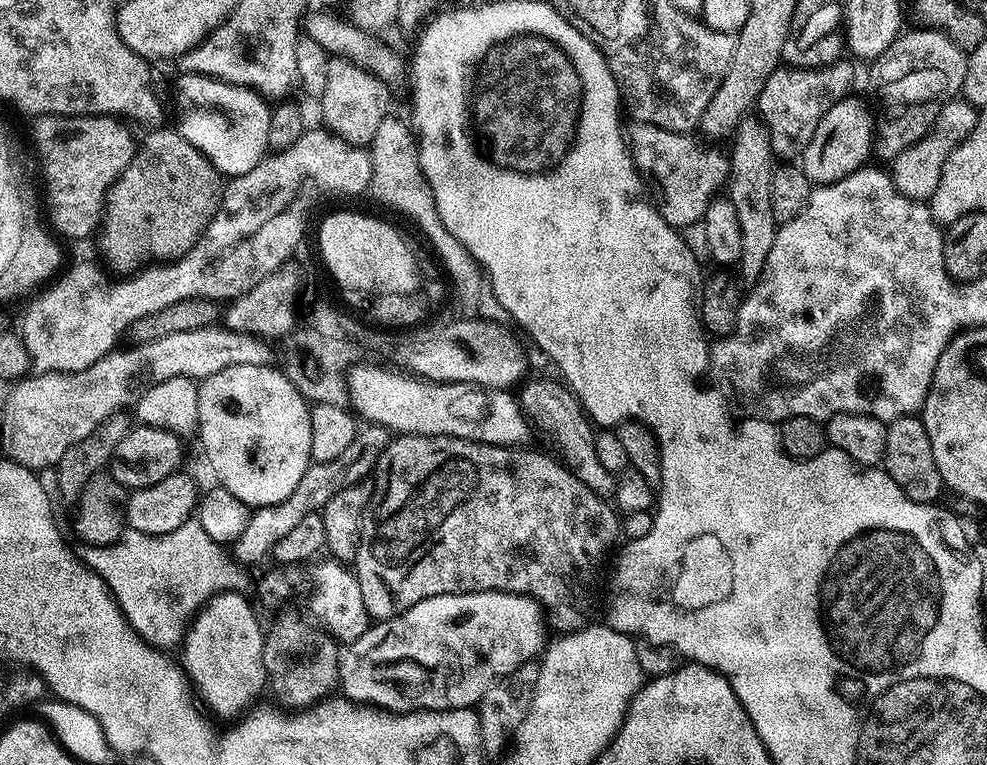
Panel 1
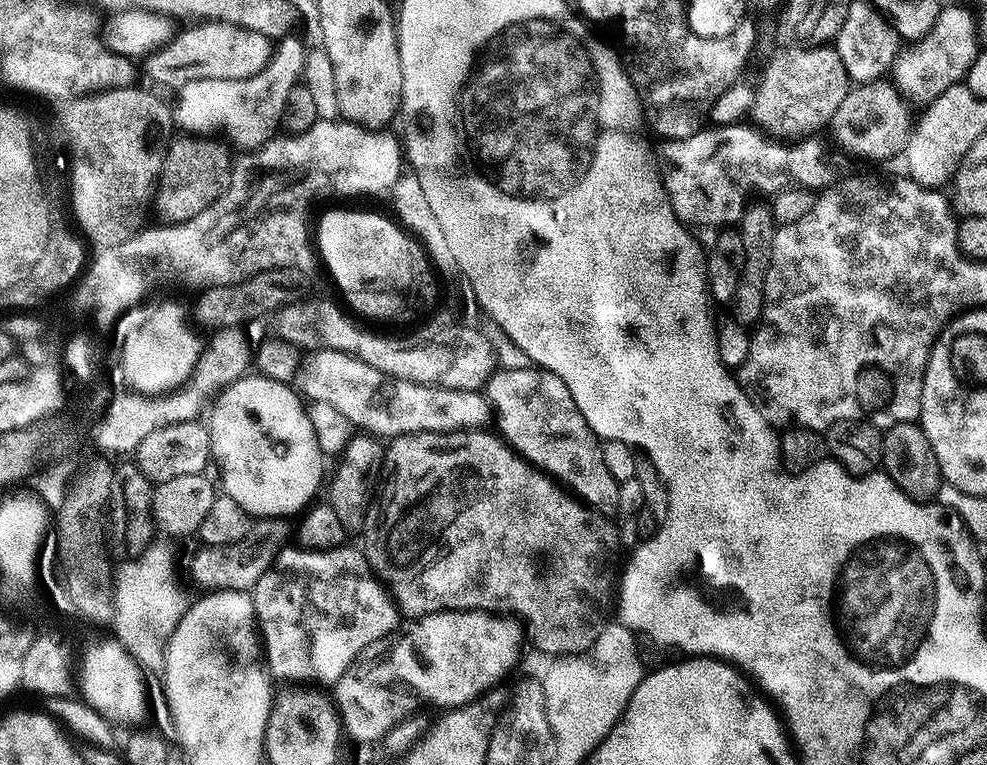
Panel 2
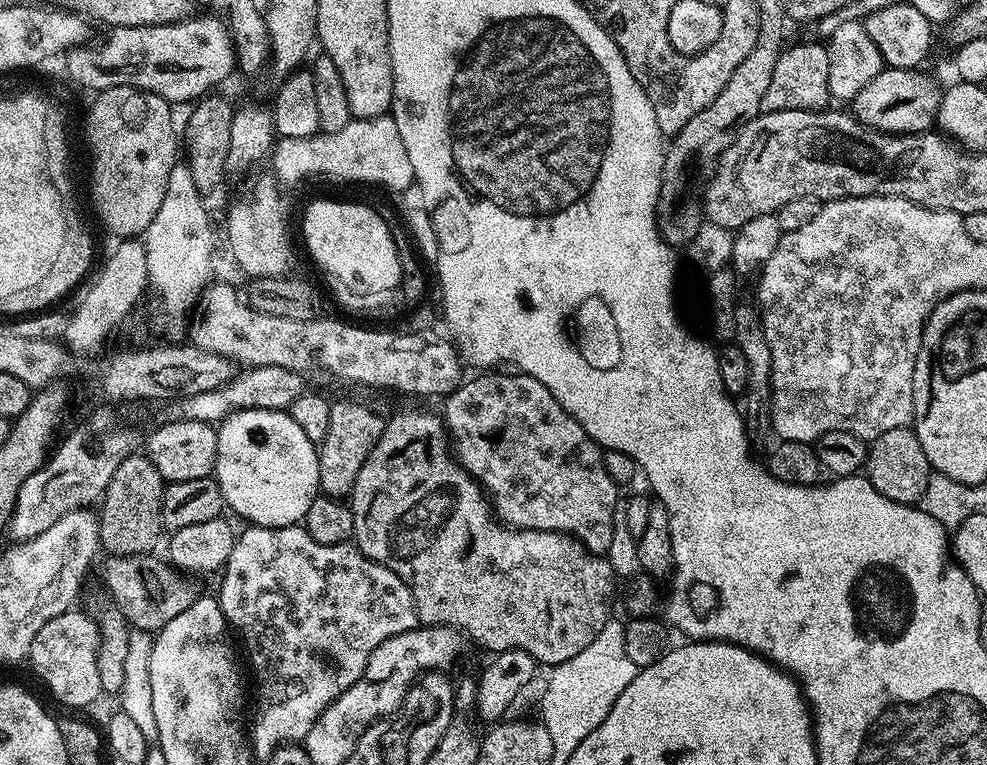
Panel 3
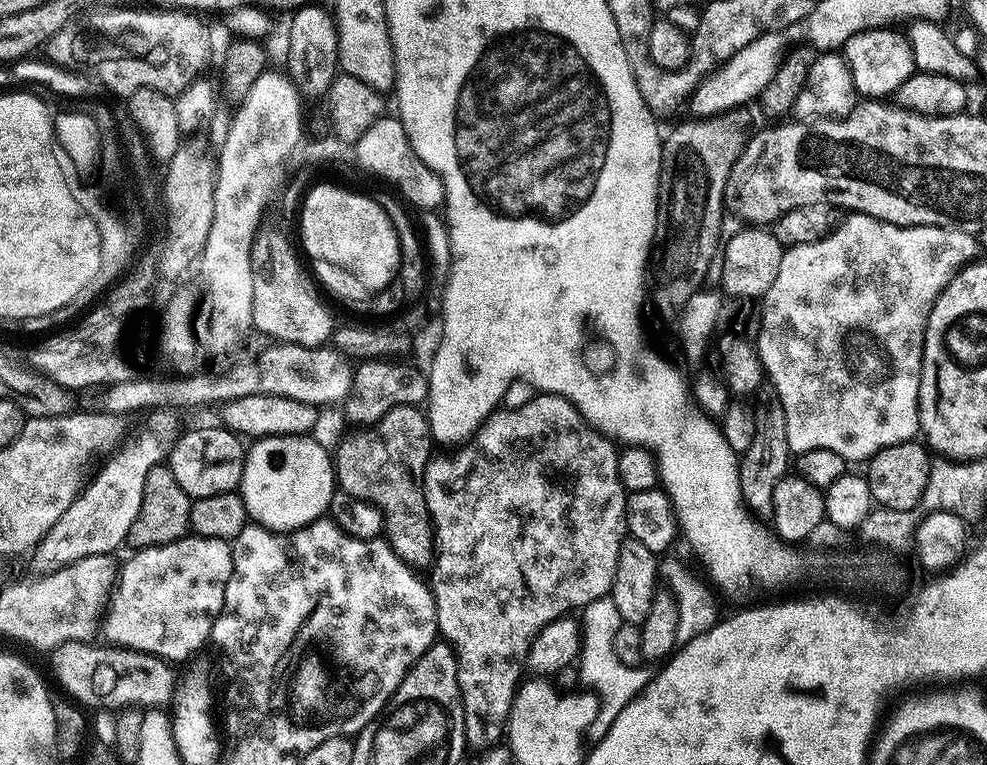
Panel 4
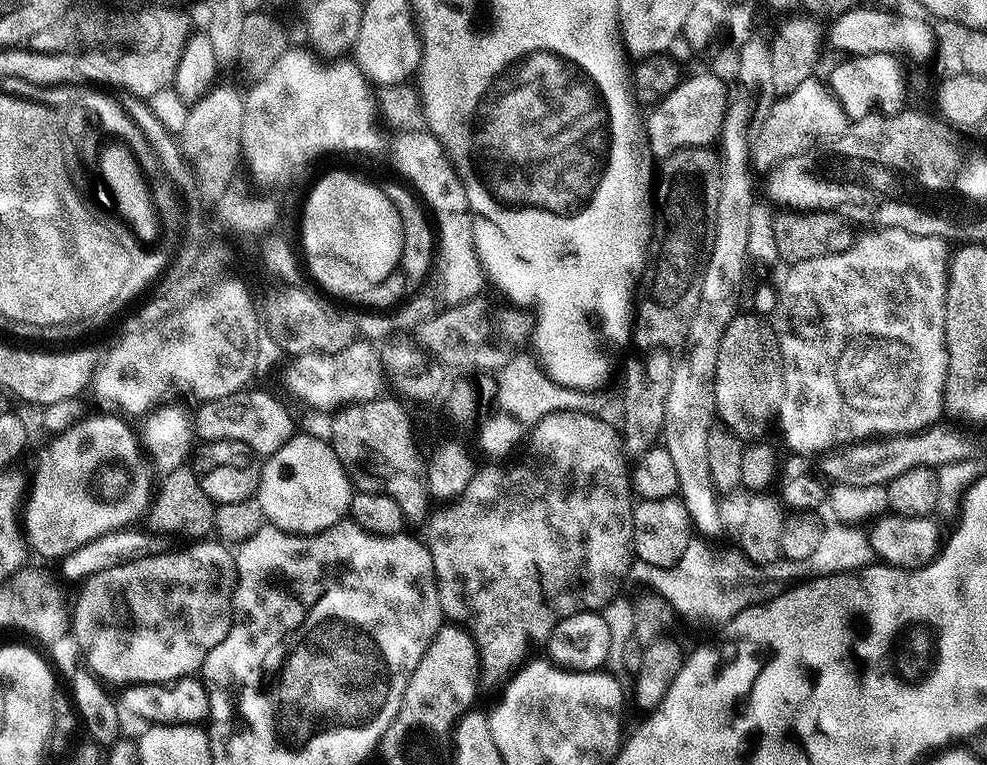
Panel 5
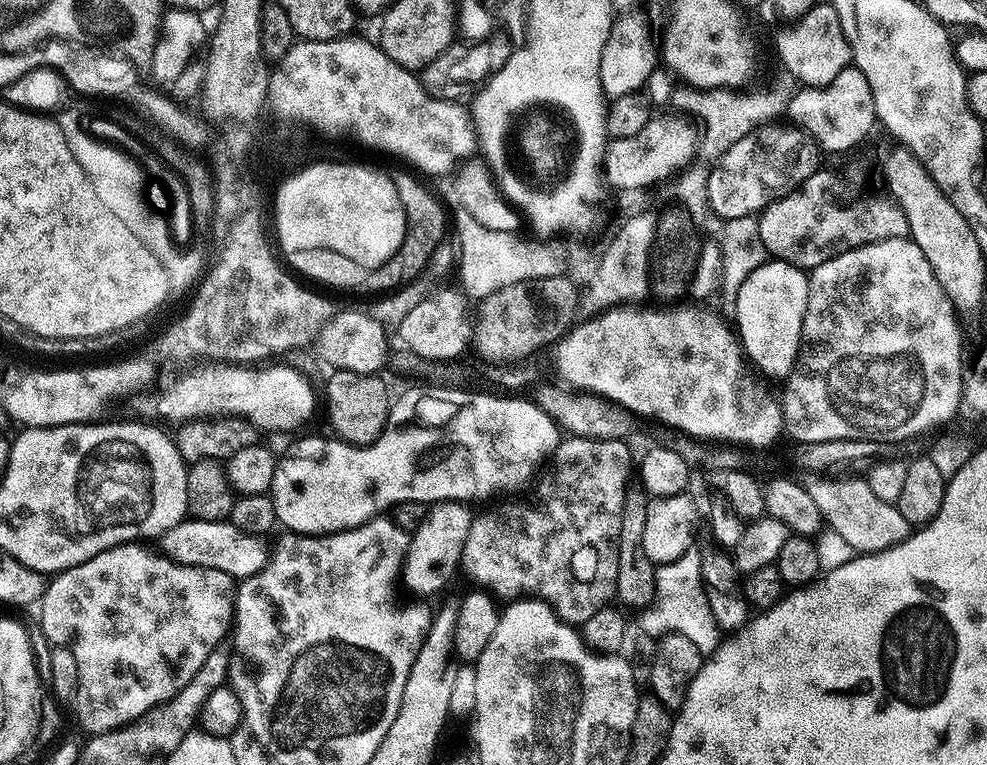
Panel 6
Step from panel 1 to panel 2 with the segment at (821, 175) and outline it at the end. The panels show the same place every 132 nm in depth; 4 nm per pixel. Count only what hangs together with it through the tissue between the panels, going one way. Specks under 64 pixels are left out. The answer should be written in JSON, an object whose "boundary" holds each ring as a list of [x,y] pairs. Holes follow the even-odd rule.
{"boundary":[[[887,79],[856,84],[848,91],[846,98],[842,98],[842,106],[838,106],[834,114],[830,131],[846,151],[856,156],[873,156],[876,160],[899,157],[908,144],[914,123],[914,112],[912,116],[908,107],[910,104],[904,92]]]}

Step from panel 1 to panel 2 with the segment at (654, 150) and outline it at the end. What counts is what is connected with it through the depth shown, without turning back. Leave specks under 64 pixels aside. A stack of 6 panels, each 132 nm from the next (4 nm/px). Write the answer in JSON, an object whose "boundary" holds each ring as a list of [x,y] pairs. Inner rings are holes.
{"boundary":[[[748,122],[707,127],[701,127],[692,136],[681,140],[670,140],[663,145],[665,147],[664,160],[662,156],[664,191],[668,193],[668,203],[671,204],[674,214],[685,225],[701,224],[704,228],[720,230],[725,226],[735,225],[742,218],[746,207],[744,196],[761,192],[764,198],[771,198],[782,189],[793,186],[823,190],[837,179],[836,172],[828,161],[828,152],[824,149],[824,144],[816,137],[819,135],[808,134],[805,135],[808,136],[805,140],[788,145],[771,140],[768,137],[771,135],[765,134],[759,127]]]}

